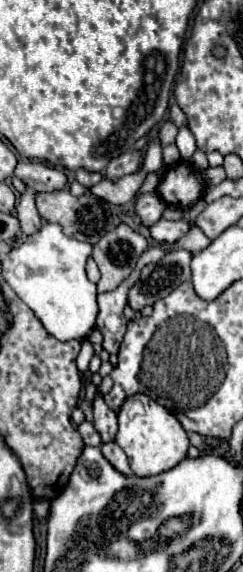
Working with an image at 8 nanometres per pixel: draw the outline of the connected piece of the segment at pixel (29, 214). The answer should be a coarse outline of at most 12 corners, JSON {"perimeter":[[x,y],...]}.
{"perimeter":[[26,188],[16,204],[24,234],[40,228],[36,190]]}

